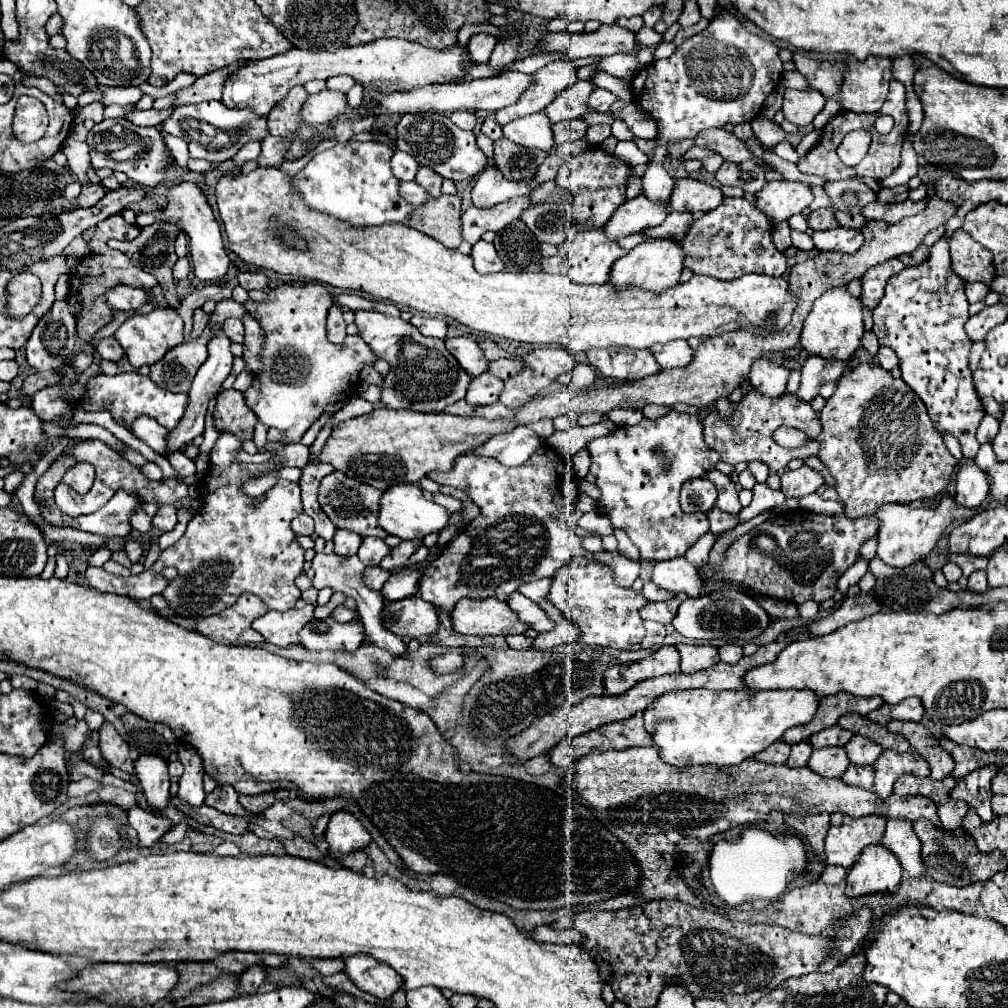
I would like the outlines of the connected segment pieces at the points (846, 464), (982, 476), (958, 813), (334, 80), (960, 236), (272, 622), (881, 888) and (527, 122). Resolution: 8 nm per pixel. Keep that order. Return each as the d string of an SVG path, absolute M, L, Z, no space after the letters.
M858 363L840 377L834 395L820 411L820 421L824 429L822 453L818 453L818 459L834 475L844 515L850 519L870 517L886 503L912 505L916 501L932 499L946 493L948 483L954 477L956 459L948 451L942 433L930 425L930 417L920 397L902 379L894 379L876 363Z
M964 459L956 473L956 505L980 507L989 492L986 474L974 465L974 459Z
M944 803L944 805L938 805L938 817L942 821L942 827L946 831L954 831L962 825L962 819L968 811L968 805L966 803Z
M338 75L338 77L330 77L330 79L326 79L326 85L328 85L330 89L338 89L338 91L348 93L350 87L354 85L354 79L352 79L352 77L346 77L346 75Z
M958 229L958 233L952 235L950 255L954 273L958 273L966 283L982 281L990 287L992 279L996 277L992 255L988 249L974 243L966 231Z
M306 605L304 609L290 609L290 611L268 611L264 617L254 621L254 629L270 643L278 647L286 647L298 643L300 629L312 619L314 607Z
M870 845L862 853L862 861L850 869L846 879L846 895L862 897L872 893L896 893L902 879L902 867L894 861L892 853L886 853L882 845Z
M534 113L530 117L522 117L516 121L510 121L504 129L504 137L524 145L524 147L536 147L536 149L552 149L552 123L544 113Z

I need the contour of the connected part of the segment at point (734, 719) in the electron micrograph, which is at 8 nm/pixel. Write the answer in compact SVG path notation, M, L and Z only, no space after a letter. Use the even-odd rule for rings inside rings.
M806 689L766 691L752 693L750 697L742 691L670 691L646 707L644 727L652 735L652 745L658 749L660 759L668 765L686 767L708 763L734 767L770 747L786 729L810 721L814 717L814 709L818 709L818 697L814 697L814 693L806 693Z

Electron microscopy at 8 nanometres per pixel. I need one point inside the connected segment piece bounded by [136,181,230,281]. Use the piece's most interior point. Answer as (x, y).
(187, 208)

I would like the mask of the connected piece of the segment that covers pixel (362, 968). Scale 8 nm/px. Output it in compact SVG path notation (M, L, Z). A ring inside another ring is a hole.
M370 955L346 957L344 963L354 985L378 999L390 999L402 987L402 977L390 965L380 963Z

